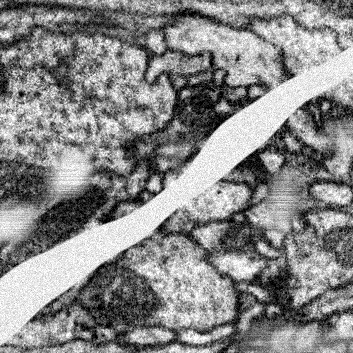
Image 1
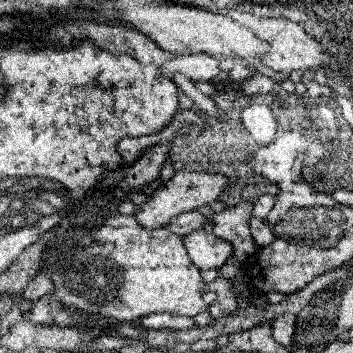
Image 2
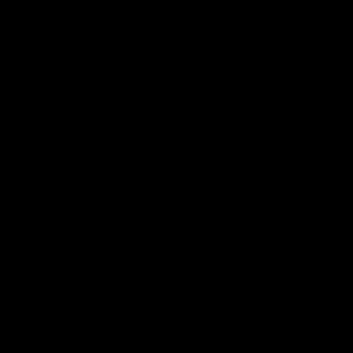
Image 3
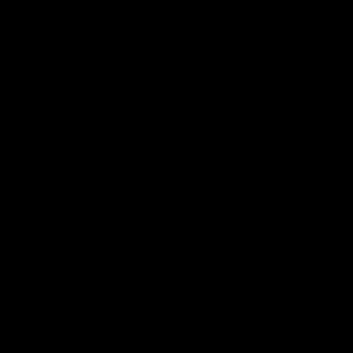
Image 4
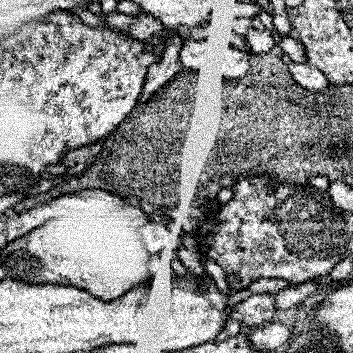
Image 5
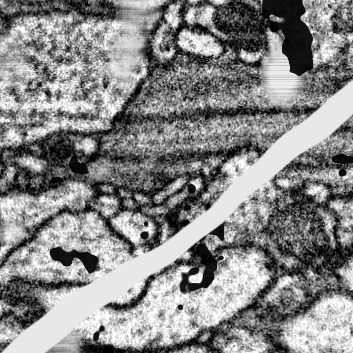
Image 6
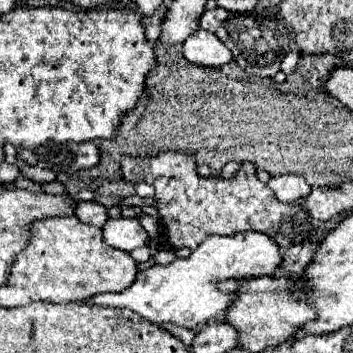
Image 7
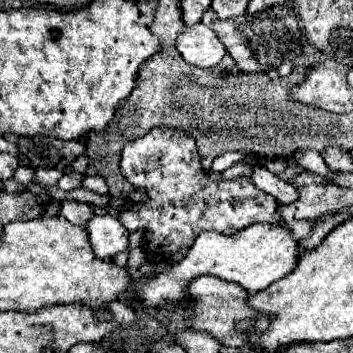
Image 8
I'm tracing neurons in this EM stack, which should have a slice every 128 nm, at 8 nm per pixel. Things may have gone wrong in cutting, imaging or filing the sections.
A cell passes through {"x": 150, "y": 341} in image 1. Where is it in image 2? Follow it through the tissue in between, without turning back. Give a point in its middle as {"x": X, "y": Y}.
{"x": 160, "y": 321}

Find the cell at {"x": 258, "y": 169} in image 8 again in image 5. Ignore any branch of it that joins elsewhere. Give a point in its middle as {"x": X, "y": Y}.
{"x": 345, "y": 198}

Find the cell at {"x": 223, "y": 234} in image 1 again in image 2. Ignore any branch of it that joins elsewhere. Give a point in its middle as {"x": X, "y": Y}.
{"x": 186, "y": 223}

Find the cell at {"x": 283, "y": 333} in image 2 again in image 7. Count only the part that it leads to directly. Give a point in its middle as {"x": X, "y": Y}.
{"x": 215, "y": 340}

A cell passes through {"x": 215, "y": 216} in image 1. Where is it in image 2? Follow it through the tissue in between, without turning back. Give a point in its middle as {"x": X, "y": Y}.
{"x": 186, "y": 191}

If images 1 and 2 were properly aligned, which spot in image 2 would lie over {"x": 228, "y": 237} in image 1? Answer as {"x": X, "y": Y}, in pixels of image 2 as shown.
{"x": 221, "y": 227}

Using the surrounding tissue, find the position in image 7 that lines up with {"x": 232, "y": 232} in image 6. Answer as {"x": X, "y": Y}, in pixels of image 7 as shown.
{"x": 227, "y": 226}

